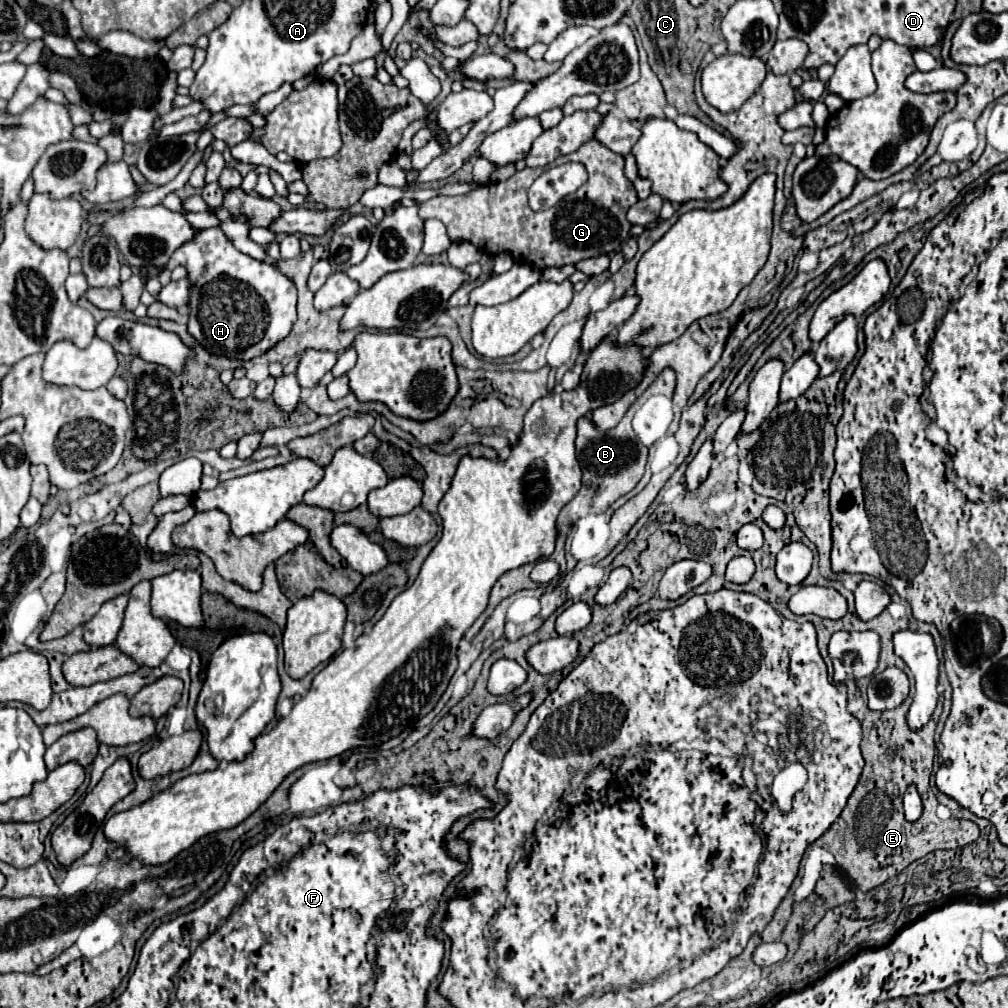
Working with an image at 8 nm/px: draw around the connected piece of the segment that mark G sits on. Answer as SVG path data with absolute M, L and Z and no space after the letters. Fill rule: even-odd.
M590 139L574 153L564 155L562 163L566 161L582 163L588 171L588 181L550 209L532 211L528 207L528 187L540 175L540 169L526 167L508 181L482 185L464 195L438 195L420 205L420 217L440 219L452 241L468 241L490 255L506 251L514 261L532 263L540 271L620 251L632 229L626 221L626 211L638 201L632 183L624 175L624 157Z

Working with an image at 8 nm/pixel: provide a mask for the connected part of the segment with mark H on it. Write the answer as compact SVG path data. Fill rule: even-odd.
M220 227L196 229L194 237L184 245L180 245L170 257L170 269L174 269L176 265L184 265L188 269L188 279L192 283L192 295L188 303L190 307L188 331L214 355L226 355L240 361L252 359L268 351L272 343L284 339L284 335L288 335L288 329L292 329L292 323L296 323L296 285L288 277L280 275L280 271L272 263L256 261L250 255L240 253L226 239ZM252 289L264 299L266 311L264 311L264 303L260 303L260 299L252 295Z

